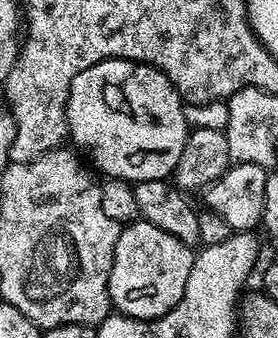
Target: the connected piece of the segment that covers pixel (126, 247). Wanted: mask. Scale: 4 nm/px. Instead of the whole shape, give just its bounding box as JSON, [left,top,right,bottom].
[108,218,193,320]

